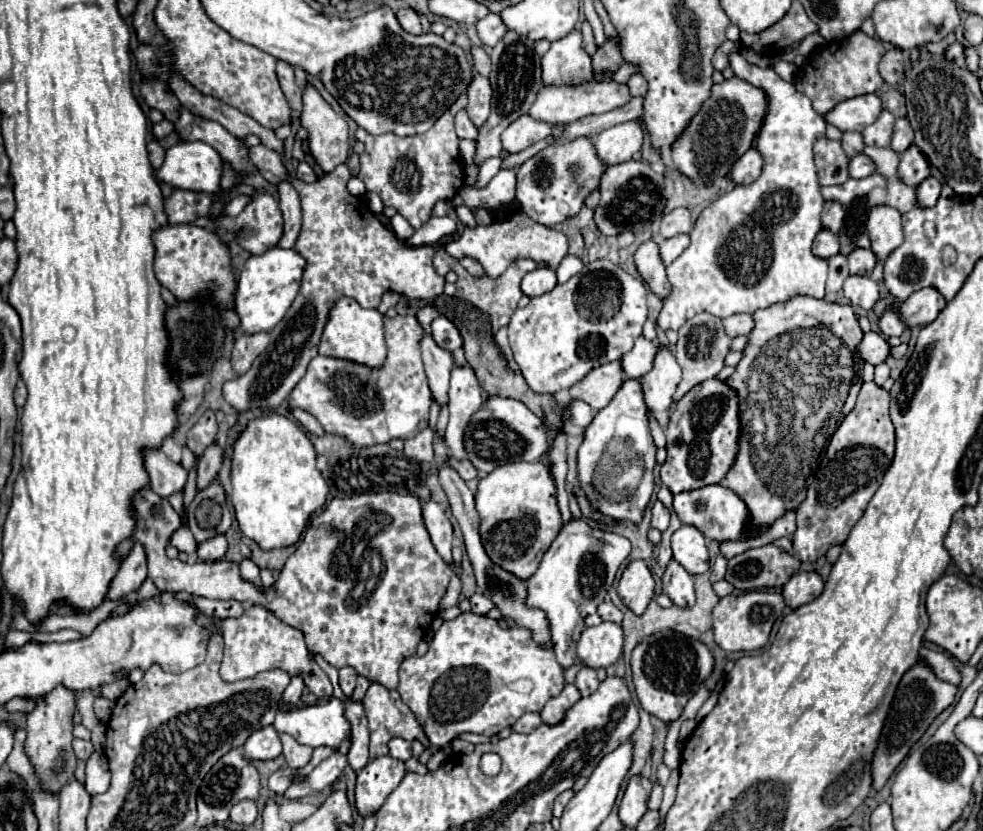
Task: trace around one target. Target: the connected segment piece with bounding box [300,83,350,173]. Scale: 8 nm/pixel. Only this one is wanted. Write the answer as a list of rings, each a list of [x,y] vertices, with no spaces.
[[[308,83],[304,89],[304,107],[302,107],[302,117],[300,123],[302,127],[308,129],[308,145],[310,145],[310,153],[314,155],[316,163],[324,169],[324,173],[330,173],[336,169],[336,165],[346,163],[348,159],[348,149],[350,149],[350,139],[348,139],[348,123],[344,121],[344,117],[340,117],[322,97],[320,93]]]

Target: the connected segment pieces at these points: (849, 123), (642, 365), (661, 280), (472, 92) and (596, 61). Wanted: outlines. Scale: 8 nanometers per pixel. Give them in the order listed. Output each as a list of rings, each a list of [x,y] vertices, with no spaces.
[[[860,95],[838,103],[824,119],[836,125],[840,131],[864,131],[882,113],[882,99],[872,95]]]
[[[640,337],[632,351],[628,351],[622,357],[622,369],[626,377],[632,379],[640,379],[642,375],[646,375],[650,371],[650,367],[654,365],[654,355],[658,353],[658,345],[654,341],[648,341],[646,337]]]
[[[646,241],[638,247],[636,255],[636,267],[638,267],[638,273],[642,275],[642,279],[648,283],[650,291],[654,295],[658,295],[660,299],[666,299],[670,295],[670,281],[666,277],[666,271],[664,271],[664,263],[660,259],[660,251],[658,251],[658,245],[654,241]]]
[[[474,75],[474,81],[468,87],[468,117],[476,127],[482,127],[490,115],[490,99],[492,99],[492,87],[490,81],[482,75]]]
[[[616,35],[614,39],[606,39],[602,47],[598,47],[598,51],[592,55],[592,65],[594,71],[600,79],[600,73],[604,69],[608,71],[618,71],[618,67],[622,65],[622,53],[620,53],[620,37]]]

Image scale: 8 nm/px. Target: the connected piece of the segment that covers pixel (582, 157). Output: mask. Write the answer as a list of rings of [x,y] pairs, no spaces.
[[[578,137],[562,145],[548,145],[518,167],[516,203],[528,217],[552,227],[578,215],[586,197],[598,189],[602,171],[606,171],[606,165],[598,159],[590,137]]]

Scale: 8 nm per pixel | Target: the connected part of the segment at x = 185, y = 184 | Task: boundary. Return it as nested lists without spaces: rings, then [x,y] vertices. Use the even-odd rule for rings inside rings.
[[[180,141],[174,147],[170,147],[166,151],[166,159],[162,163],[162,169],[156,171],[158,179],[162,179],[164,183],[176,187],[176,189],[188,189],[188,191],[202,191],[202,193],[218,193],[222,191],[220,179],[222,179],[222,171],[224,171],[224,161],[218,155],[218,151],[214,147],[210,147],[208,143],[188,143],[188,141]]]

